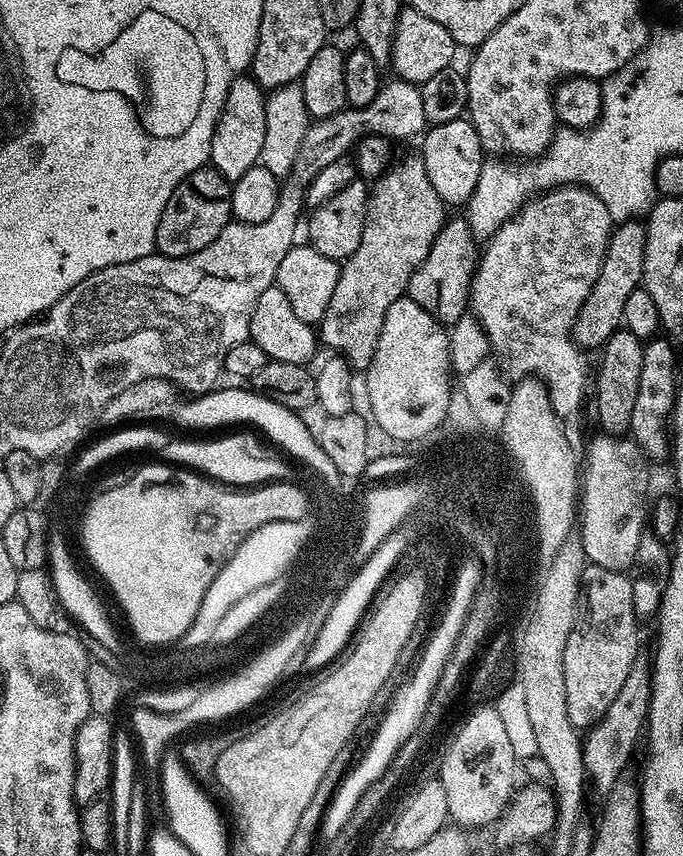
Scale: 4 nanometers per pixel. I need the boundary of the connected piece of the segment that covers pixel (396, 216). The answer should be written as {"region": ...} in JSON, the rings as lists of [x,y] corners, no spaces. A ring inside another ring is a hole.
{"region":[[[423,155],[404,156],[399,160],[400,157],[388,171],[371,181],[366,226],[362,226],[362,242],[358,242],[358,250],[354,250],[354,254],[350,254],[350,258],[340,264],[338,286],[334,286],[330,306],[326,306],[326,314],[318,325],[319,343],[343,356],[348,361],[348,367],[353,370],[367,370],[370,366],[374,350],[378,350],[378,338],[382,334],[382,322],[386,322],[386,310],[390,310],[390,306],[394,306],[394,302],[407,293],[414,270],[426,262],[426,254],[430,254],[430,246],[434,246],[434,238],[438,238],[446,219],[444,199],[430,183]]]}

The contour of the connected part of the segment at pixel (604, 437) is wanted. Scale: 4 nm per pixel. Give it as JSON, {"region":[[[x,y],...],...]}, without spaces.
{"region":[[[599,434],[588,444],[588,453],[582,456],[582,475],[578,484],[578,547],[589,565],[614,572],[627,573],[636,563],[640,538],[646,533],[646,504],[648,467],[650,461],[636,441],[627,435]]]}

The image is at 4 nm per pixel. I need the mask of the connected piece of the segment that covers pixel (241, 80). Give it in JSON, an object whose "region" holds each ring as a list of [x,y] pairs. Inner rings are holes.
{"region":[[[248,74],[237,75],[236,81],[226,94],[224,109],[216,123],[214,138],[210,146],[210,164],[229,182],[242,178],[246,170],[260,163],[262,142],[264,142],[266,131],[265,99],[265,91]]]}

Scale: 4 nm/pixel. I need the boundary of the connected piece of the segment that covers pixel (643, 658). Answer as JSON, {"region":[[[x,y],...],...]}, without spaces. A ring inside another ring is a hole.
{"region":[[[647,651],[636,653],[634,666],[630,666],[630,674],[626,674],[625,683],[618,690],[618,695],[611,702],[606,714],[597,722],[595,727],[589,729],[583,739],[583,766],[585,777],[589,785],[606,796],[612,792],[613,786],[623,775],[628,760],[631,758],[638,738],[647,719],[649,698],[652,693],[652,662]]]}

